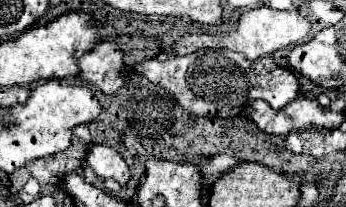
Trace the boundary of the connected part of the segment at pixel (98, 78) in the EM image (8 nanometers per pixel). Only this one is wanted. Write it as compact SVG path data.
M101 41L93 47L93 51L85 53L79 59L79 67L81 67L81 79L100 89L105 94L112 94L122 87L122 79L125 85L125 75L123 75L123 51L113 43L113 41Z

